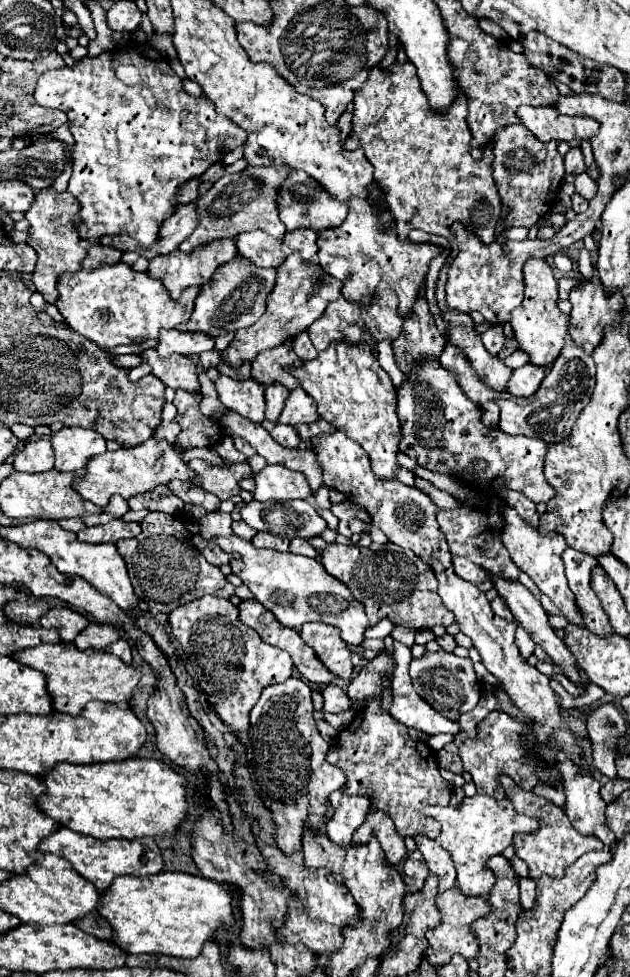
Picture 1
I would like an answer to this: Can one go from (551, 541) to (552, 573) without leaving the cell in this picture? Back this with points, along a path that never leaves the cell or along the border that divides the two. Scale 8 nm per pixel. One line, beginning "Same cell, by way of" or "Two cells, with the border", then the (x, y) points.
Same cell, by way of (548, 570)

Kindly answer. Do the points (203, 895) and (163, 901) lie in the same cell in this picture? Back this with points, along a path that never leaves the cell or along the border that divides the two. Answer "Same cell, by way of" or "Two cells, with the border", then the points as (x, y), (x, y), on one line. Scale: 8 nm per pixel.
Same cell, by way of (183, 894)

